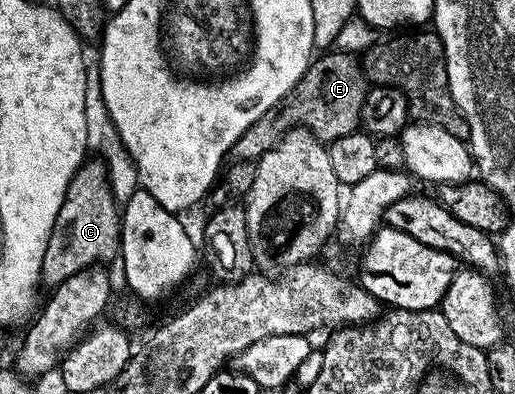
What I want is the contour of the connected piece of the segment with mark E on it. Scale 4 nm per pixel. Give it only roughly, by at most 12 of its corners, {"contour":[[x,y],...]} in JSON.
{"contour":[[326,52],[233,143],[258,162],[291,128],[324,143],[360,126],[354,54]]}

